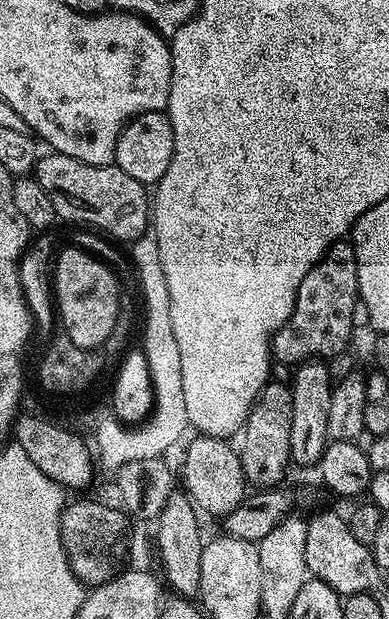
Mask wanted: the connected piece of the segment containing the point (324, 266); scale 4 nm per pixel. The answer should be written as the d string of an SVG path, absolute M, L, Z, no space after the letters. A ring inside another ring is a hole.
M341 241L324 254L322 261L306 273L302 289L296 298L292 319L280 330L274 342L274 351L284 363L318 365L328 363L344 351L348 338L354 334L352 314L354 305L360 302L358 293L358 265L356 251L351 242Z

